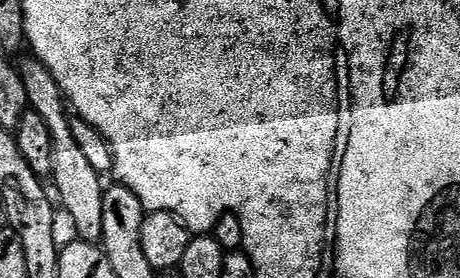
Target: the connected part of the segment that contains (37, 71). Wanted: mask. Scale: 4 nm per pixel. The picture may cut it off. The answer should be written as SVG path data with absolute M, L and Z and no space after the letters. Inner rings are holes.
M35 58L19 61L18 67L22 86L26 86L26 98L31 111L40 115L42 122L52 138L52 171L51 179L56 179L56 192L59 207L68 215L70 223L76 227L75 235L91 244L100 244L102 241L102 202L106 191L105 181L90 166L89 160L84 157L78 142L74 139L72 129L73 117L70 115L69 105L64 98L64 92L58 86L54 74L42 61ZM60 195L60 200L59 196Z

